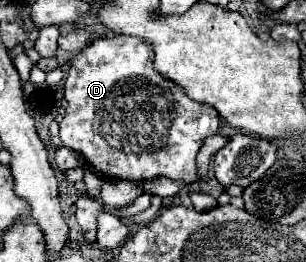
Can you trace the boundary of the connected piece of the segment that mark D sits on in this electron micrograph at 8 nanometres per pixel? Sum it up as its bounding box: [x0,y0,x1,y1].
[59,36,219,184]

